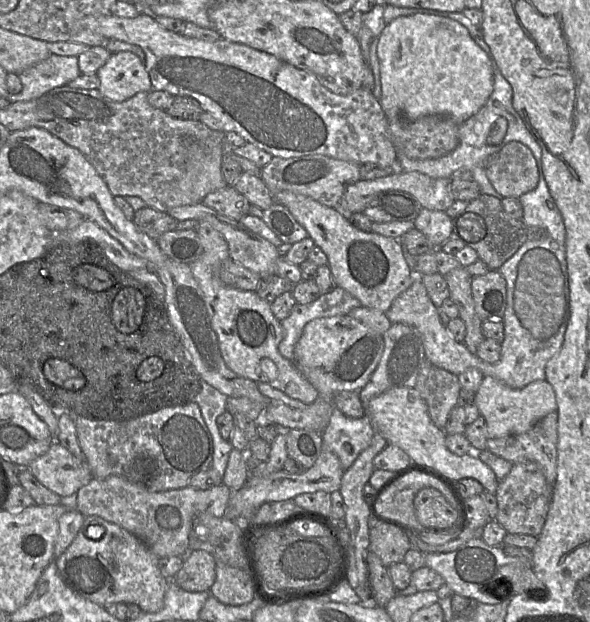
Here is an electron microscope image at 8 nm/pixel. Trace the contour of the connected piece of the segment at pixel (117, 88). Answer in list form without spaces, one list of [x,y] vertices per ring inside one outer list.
[[[132,52],[111,54],[96,75],[100,80],[98,90],[114,102],[124,102],[139,92],[152,90],[144,61]]]

